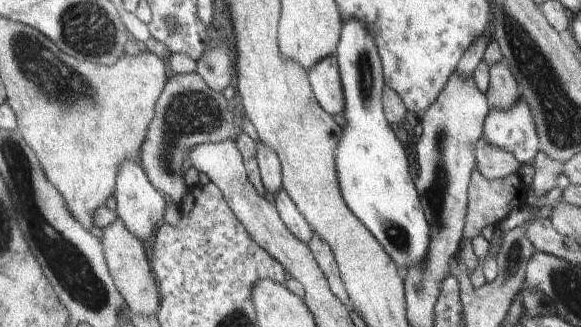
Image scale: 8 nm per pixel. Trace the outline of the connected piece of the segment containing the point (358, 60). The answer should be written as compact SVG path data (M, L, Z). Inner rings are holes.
M359 18L344 22L342 42L336 56L340 61L347 98L347 110L344 112L347 126L337 152L339 178L347 204L402 270L423 266L431 252L431 224L411 174L409 152L393 132L386 116L383 98L388 86L386 71L377 40L365 22Z

